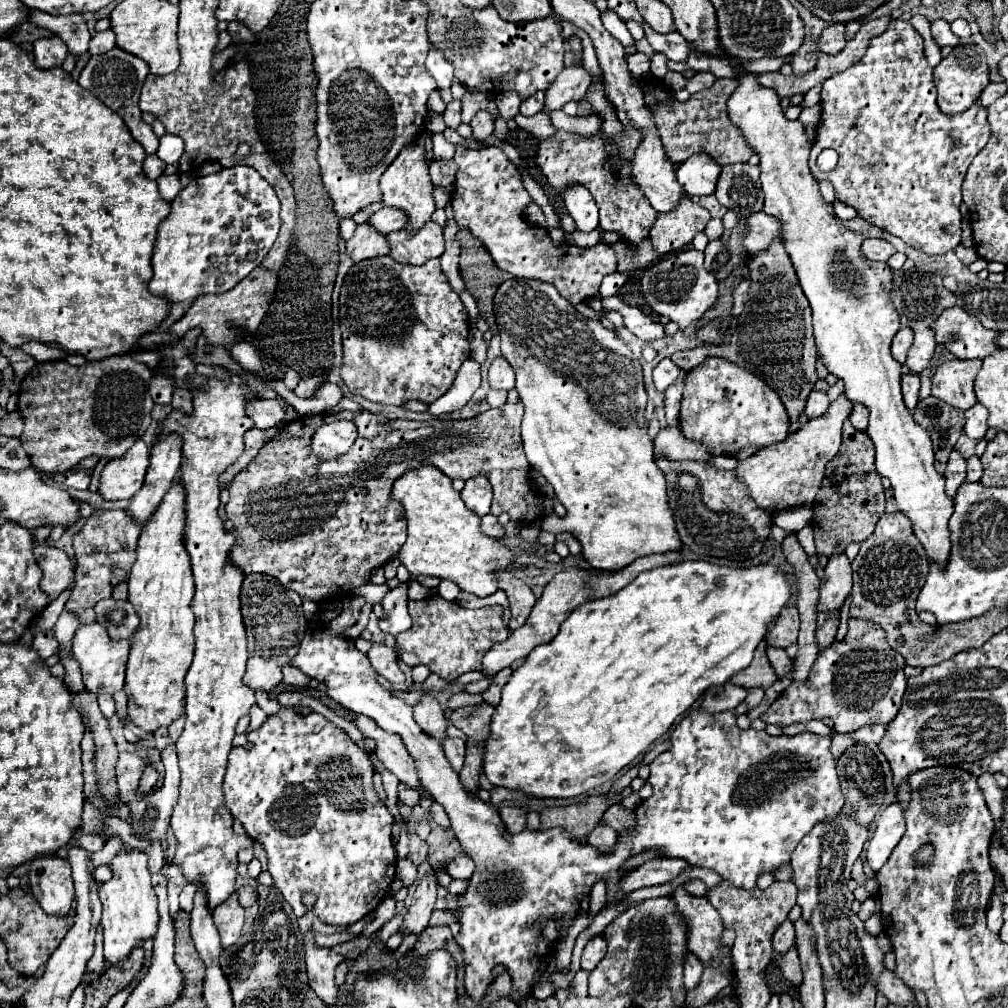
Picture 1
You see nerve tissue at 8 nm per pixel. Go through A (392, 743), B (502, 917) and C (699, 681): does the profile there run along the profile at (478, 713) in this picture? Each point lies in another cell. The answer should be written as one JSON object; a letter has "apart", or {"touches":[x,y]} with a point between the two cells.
{"A":"apart","B":{"touches":[463,785]},"C":{"touches":[486,739]}}

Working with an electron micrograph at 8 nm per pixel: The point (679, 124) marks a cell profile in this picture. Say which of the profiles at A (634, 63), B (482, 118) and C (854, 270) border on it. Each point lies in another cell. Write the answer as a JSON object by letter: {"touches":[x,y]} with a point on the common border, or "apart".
{"A":{"touches":[641,75]},"B":"apart","C":{"touches":[733,122]}}

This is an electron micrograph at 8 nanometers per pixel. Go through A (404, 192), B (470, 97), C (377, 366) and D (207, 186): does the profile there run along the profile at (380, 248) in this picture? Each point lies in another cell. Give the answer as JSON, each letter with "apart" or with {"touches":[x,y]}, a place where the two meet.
{"A":"apart","B":"apart","C":{"touches":[370,257]},"D":"apart"}

